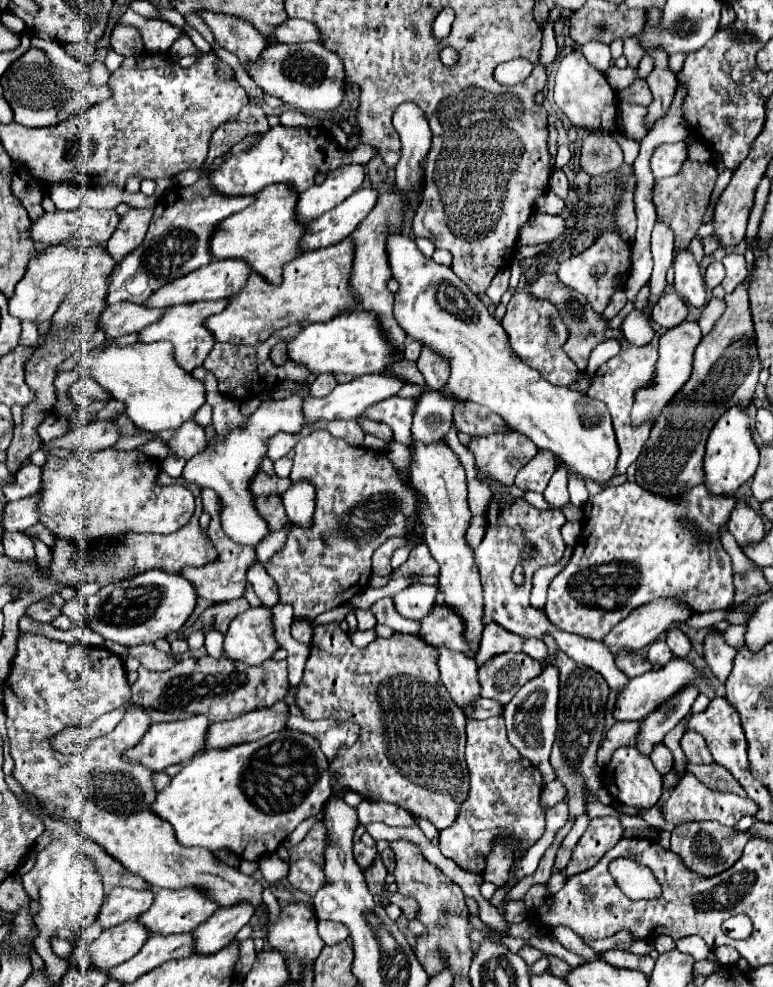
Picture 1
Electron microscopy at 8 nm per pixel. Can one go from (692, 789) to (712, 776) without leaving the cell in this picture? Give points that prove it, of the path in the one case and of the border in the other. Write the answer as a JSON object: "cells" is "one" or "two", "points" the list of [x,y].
{"cells":"two","points":[[688,773],[694,774],[704,786],[712,790],[747,797]]}

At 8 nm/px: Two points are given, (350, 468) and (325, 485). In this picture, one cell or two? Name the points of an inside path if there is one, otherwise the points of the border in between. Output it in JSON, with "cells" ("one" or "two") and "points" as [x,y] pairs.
{"cells":"one","points":[[346,482]]}

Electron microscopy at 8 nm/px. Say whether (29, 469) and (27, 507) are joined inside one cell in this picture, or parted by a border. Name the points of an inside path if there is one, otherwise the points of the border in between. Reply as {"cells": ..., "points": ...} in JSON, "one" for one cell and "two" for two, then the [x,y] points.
{"cells":"two","points":[[7,501],[15,501],[15,499],[25,498],[26,496],[39,492],[40,488],[42,487]]}

